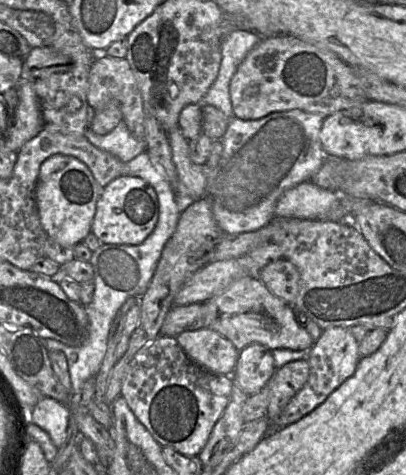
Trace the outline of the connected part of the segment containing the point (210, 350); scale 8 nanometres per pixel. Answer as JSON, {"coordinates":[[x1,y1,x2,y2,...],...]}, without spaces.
{"coordinates":[[201,328,182,332,176,339,185,354,198,366,214,374,232,376,239,351,219,333]]}

